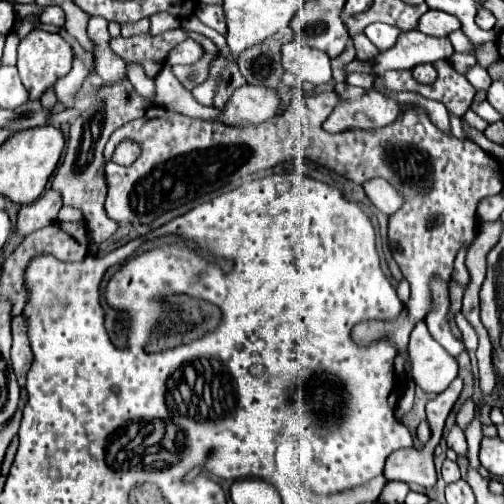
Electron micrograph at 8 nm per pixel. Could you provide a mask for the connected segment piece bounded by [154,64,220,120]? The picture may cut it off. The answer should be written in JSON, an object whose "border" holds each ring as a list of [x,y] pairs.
{"border":[[[170,64],[162,68],[162,72],[154,78],[156,92],[154,92],[154,104],[164,106],[166,110],[174,110],[180,114],[188,114],[190,118],[200,118],[200,120],[214,120],[220,110],[214,106],[206,108],[198,104],[192,94],[176,80],[176,76],[170,70]]]}

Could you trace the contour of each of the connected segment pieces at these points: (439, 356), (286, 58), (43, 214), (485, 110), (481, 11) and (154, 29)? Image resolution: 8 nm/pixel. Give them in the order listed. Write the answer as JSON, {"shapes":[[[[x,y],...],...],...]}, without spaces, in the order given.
{"shapes":[[[[418,322],[410,334],[410,376],[424,392],[440,394],[458,376],[456,358],[450,356],[428,332],[424,322]]],[[[298,40],[282,46],[282,66],[292,72],[300,82],[312,82],[314,86],[326,84],[332,78],[330,58],[322,50],[314,50]]],[[[52,188],[46,190],[38,200],[34,200],[32,204],[26,204],[26,206],[20,208],[16,232],[20,236],[28,236],[34,230],[40,230],[44,226],[54,224],[60,208],[62,208],[60,194]]],[[[482,100],[482,102],[472,102],[470,106],[480,118],[484,118],[486,122],[496,122],[500,120],[500,114],[496,114],[496,110],[492,108],[492,104],[488,100]]],[[[478,8],[478,14],[476,14],[476,24],[482,28],[482,30],[490,30],[494,28],[494,16],[486,10],[486,8]]],[[[167,12],[157,13],[150,17],[150,30],[149,33],[153,36],[162,34],[166,30],[178,28],[181,23],[179,18],[172,16]]]]}

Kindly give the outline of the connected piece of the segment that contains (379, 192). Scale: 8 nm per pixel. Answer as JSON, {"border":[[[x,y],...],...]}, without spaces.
{"border":[[[372,180],[372,182],[366,182],[364,184],[364,192],[368,196],[368,200],[380,210],[384,212],[386,216],[392,216],[400,204],[402,204],[402,198],[400,194],[384,180]]]}

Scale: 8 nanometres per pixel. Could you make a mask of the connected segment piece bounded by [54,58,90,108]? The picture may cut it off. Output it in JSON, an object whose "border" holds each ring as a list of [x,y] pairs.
{"border":[[[74,58],[72,70],[54,84],[54,92],[58,96],[58,102],[64,108],[74,108],[76,92],[82,88],[82,84],[84,84],[84,80],[86,80],[88,74],[90,74],[88,66],[84,62],[80,62],[80,58]]]}

